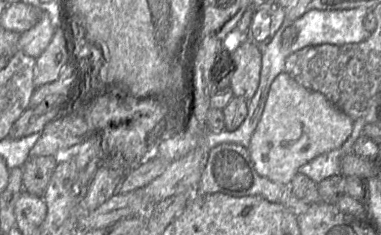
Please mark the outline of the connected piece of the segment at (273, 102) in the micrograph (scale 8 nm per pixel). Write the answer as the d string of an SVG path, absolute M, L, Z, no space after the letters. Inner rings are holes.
M283 71L270 86L261 119L248 146L255 170L271 181L289 185L302 165L340 148L351 135L353 122L324 94L305 88Z

